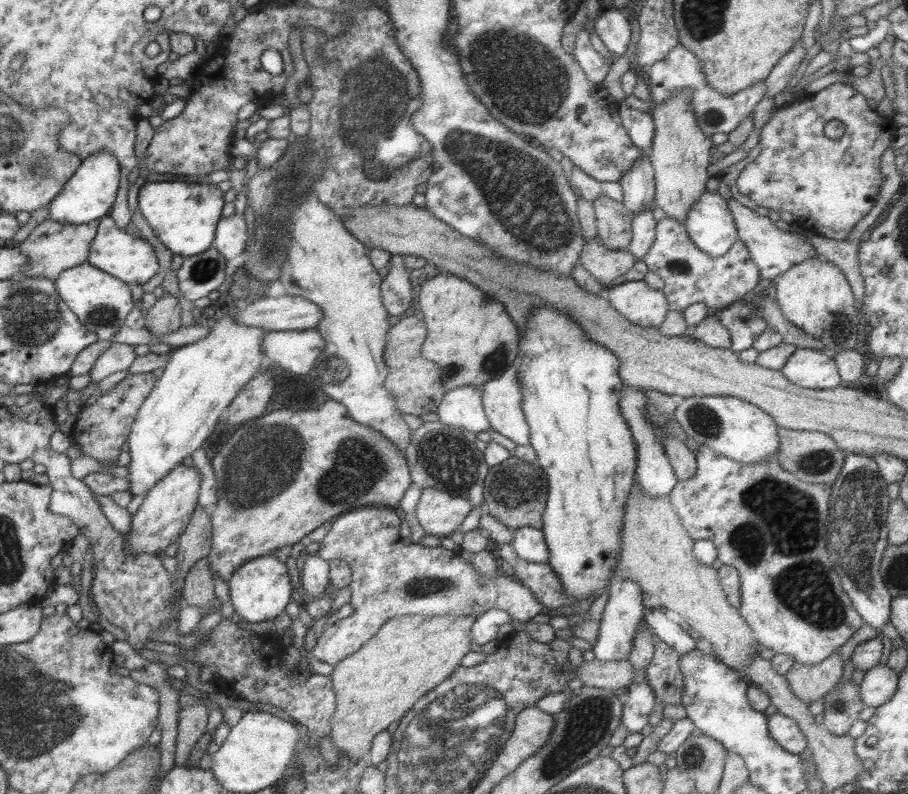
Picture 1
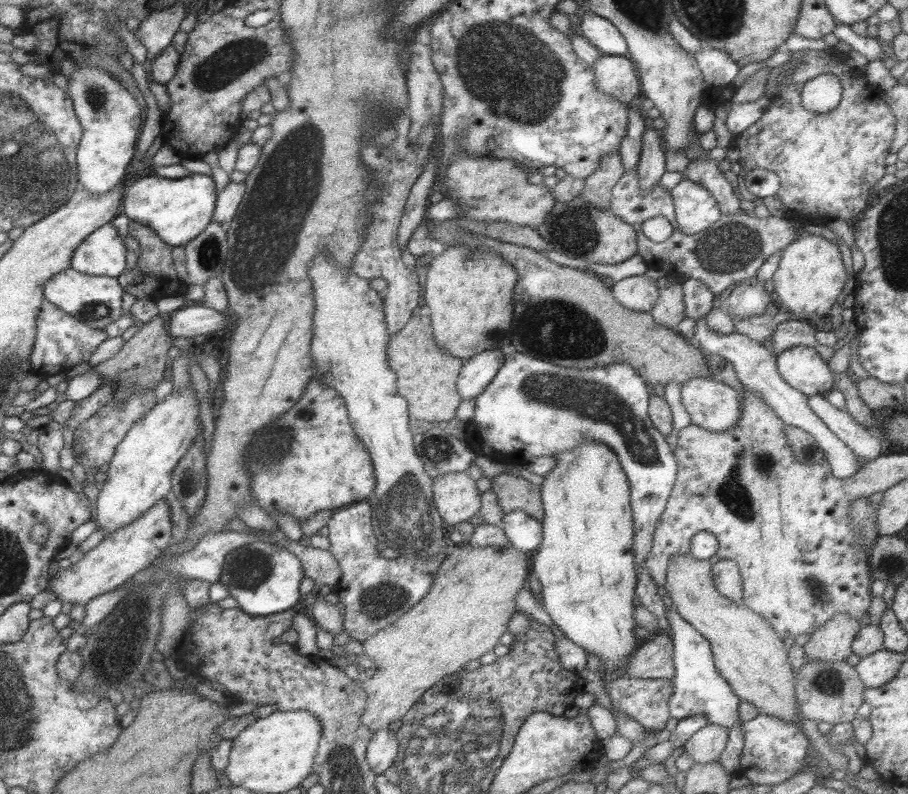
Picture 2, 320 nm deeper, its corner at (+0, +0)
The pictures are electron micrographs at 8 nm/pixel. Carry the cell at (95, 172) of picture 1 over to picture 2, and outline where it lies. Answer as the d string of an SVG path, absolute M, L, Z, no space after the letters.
M71 64L64 74L67 92L72 100L75 118L82 128L76 148L76 169L79 187L93 194L111 190L130 171L130 162L141 128L141 111L135 98L109 70L80 68Z

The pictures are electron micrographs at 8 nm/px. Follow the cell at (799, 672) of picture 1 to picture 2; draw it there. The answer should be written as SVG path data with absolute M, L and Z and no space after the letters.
M837 613L818 626L802 646L805 660L838 662L852 653L851 643L860 624L849 614Z

